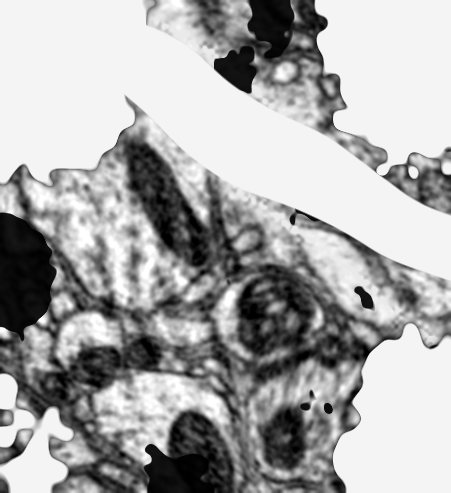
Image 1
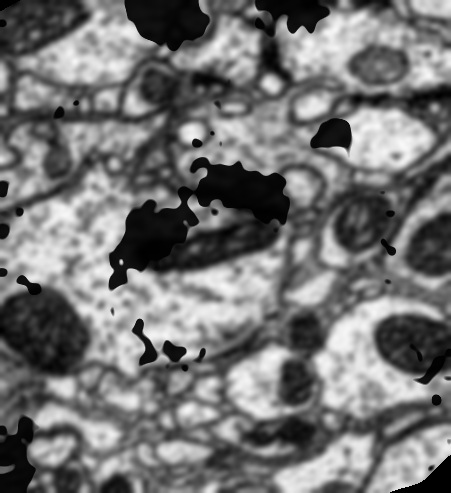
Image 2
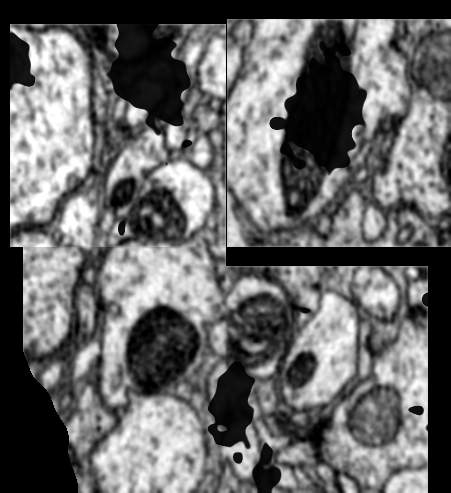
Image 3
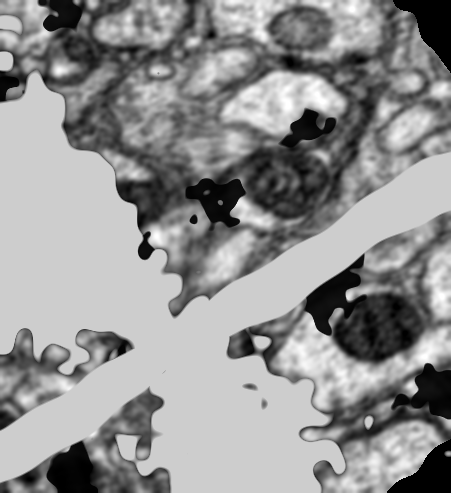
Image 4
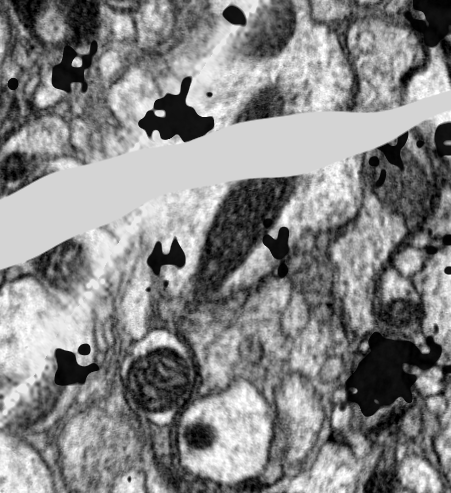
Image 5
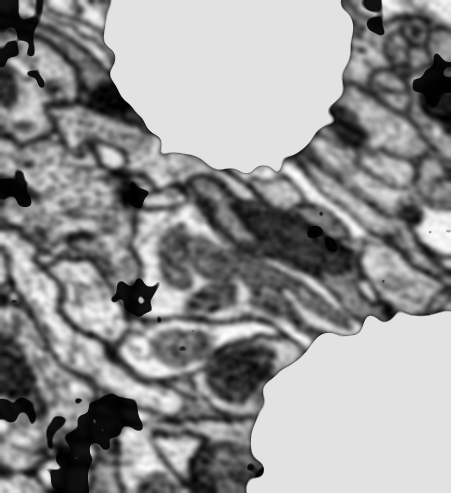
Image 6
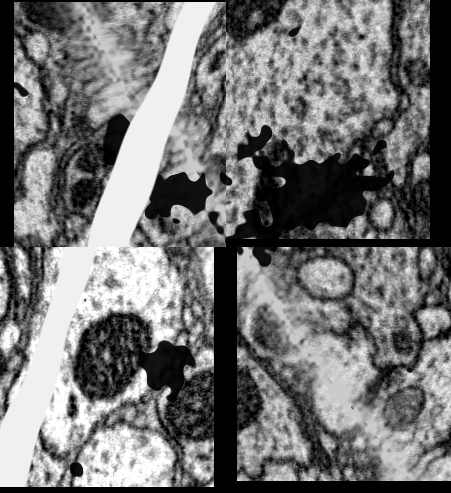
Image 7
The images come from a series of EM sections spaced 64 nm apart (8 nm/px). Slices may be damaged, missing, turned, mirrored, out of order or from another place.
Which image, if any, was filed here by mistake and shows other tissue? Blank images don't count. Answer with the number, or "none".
6

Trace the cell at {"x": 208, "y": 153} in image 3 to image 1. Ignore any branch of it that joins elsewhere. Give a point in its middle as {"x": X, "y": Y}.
{"x": 63, "y": 304}

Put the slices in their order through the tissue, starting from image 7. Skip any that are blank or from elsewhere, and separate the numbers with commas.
7, 2, 1, 4, 5, 3

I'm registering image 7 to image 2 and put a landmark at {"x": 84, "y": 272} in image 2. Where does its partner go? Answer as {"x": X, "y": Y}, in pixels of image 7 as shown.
{"x": 286, "y": 55}

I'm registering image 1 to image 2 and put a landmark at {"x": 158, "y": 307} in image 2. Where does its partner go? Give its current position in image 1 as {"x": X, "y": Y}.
{"x": 110, "y": 220}

